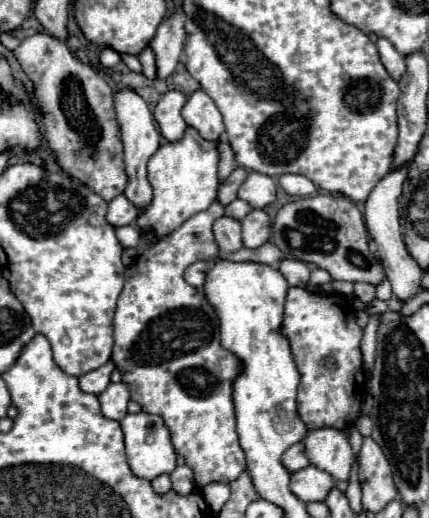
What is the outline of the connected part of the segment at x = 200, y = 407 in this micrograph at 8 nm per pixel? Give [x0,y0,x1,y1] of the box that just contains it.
[112,199,246,487]

